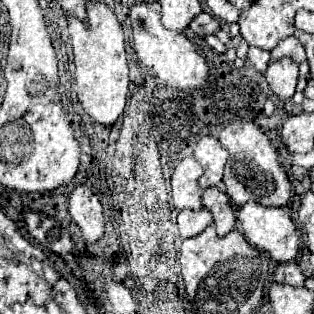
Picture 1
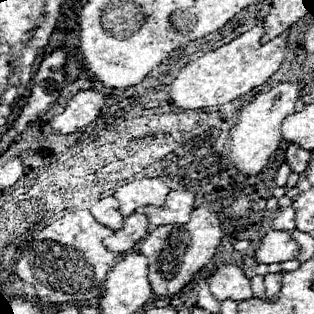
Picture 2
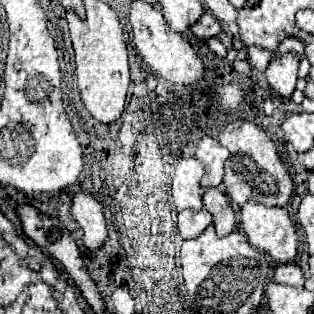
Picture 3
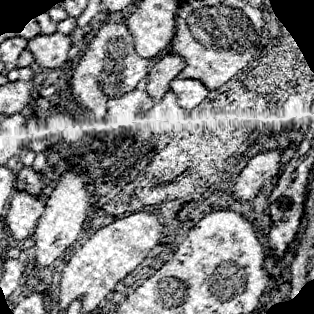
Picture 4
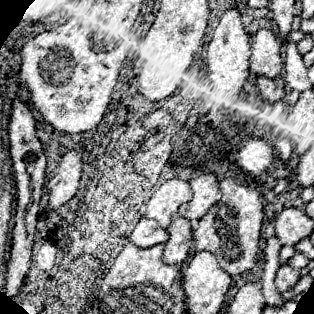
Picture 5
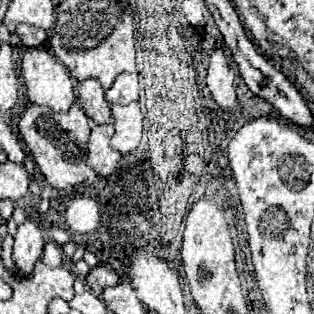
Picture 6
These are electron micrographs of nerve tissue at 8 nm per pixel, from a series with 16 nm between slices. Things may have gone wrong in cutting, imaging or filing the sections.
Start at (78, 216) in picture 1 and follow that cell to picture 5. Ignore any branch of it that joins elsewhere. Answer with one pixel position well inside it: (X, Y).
(64, 185)

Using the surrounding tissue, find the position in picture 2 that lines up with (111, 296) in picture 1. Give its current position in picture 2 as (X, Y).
(11, 161)

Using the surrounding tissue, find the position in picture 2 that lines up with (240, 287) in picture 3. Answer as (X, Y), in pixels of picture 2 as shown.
(63, 279)

